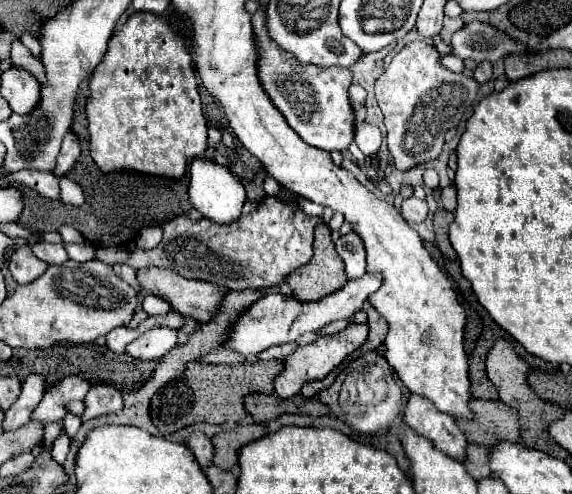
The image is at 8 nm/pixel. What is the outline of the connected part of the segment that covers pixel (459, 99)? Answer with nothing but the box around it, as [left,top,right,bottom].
[375,40,479,170]

